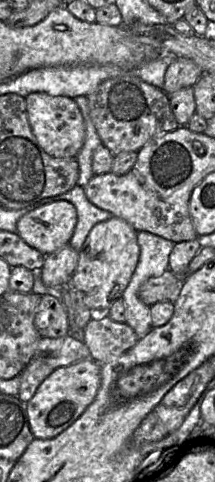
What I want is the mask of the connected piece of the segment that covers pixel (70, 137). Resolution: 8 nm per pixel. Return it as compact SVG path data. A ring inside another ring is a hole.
M40 92L29 94L25 100L32 133L42 149L55 158L76 158L84 144L86 128L75 100Z

